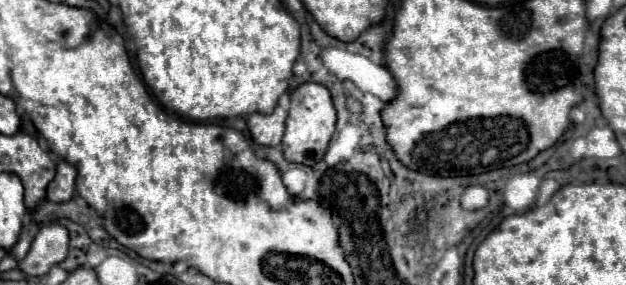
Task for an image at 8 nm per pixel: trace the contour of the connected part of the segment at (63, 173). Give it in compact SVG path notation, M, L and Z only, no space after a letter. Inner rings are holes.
M60 160L56 178L46 188L46 200L68 202L74 194L74 180L76 180L76 168L72 164Z

